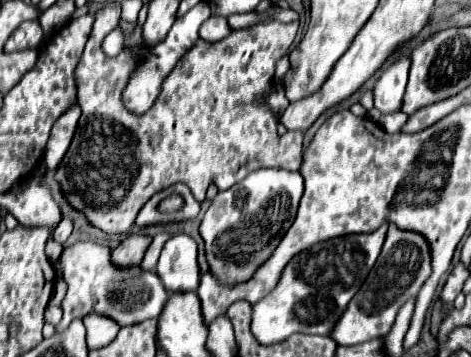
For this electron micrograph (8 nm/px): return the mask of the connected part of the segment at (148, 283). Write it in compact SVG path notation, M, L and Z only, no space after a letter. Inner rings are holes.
M73 243L63 249L61 257L55 261L55 269L67 281L69 289L61 303L63 319L55 327L57 333L63 333L71 319L83 317L87 311L103 311L107 317L119 321L121 327L135 325L145 319L157 319L167 303L167 291L163 289L155 271L141 271L139 267L117 269L109 263L109 249L97 243ZM119 289L119 299L117 299Z

